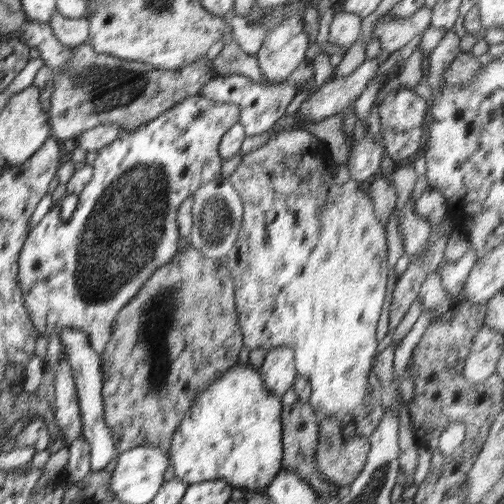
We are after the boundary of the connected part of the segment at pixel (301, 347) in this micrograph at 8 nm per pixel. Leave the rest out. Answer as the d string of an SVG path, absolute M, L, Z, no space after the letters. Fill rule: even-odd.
M297 129L292 131L283 131L275 136L270 137L270 140L267 140L267 143L262 146L262 148L258 148L258 150L254 150L246 156L243 156L240 165L236 168L236 170L232 173L232 175L228 178L231 182L231 185L236 189L236 192L240 195L241 203L243 204L243 218L242 223L240 224L240 232L238 232L238 237L235 240L235 243L232 245L230 252L226 255L227 261L226 266L228 266L228 270L230 276L233 278L233 284L235 286L235 307L239 316L239 328L242 331L243 336L243 346L248 350L254 350L256 348L265 348L267 351L278 348L280 346L290 347L294 351L295 358L295 366L297 374L300 377L307 377L309 380L309 385L311 386L311 393L307 403L313 408L313 411L318 416L318 414L327 414L327 416L337 416L337 418L342 419L344 416L349 416L351 411L358 404L362 404L362 401L365 397L372 398L372 403L374 402L373 397L366 392L367 387L369 386L368 381L370 380L369 374L371 370L371 366L373 364L374 357L376 355L376 346L378 342L376 341L376 325L378 324L378 319L380 318L380 311L382 310L382 306L384 306L384 300L386 300L386 284L387 274L388 274L388 263L387 263L387 238L386 238L386 230L385 226L380 223L380 219L377 215L374 214L373 211L373 202L369 198L369 195L366 191L361 190L357 182L353 178L349 178L348 164L336 164L332 158L332 154L329 152L326 144L318 137L311 136L308 132Z

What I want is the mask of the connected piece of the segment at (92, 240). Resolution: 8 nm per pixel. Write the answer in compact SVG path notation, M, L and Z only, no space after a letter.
M199 95L190 96L184 98L180 103L176 103L173 108L166 110L166 112L160 114L157 118L138 127L138 129L128 132L124 131L110 145L98 150L98 156L92 162L93 174L91 180L89 184L85 185L78 197L78 203L72 213L72 219L62 220L60 218L60 206L52 206L45 214L45 217L42 218L42 221L26 237L23 249L20 251L17 268L18 284L20 285L23 303L25 304L28 316L40 334L50 336L55 332L61 331L63 328L72 327L73 329L87 331L88 342L96 352L101 353L104 350L112 334L117 314L136 296L136 293L144 286L144 283L152 274L154 274L154 271L164 266L167 262L170 262L174 258L174 255L178 253L178 240L180 240L178 222L176 222L178 207L203 184L221 176L220 169L223 164L223 159L220 158L220 154L218 153L220 141L222 136L234 124L238 123L239 118L240 107L236 104L218 103L204 99L204 97L200 97Z

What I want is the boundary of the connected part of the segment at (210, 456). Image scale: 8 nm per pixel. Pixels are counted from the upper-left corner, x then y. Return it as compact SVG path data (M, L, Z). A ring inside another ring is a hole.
M237 364L232 369L226 371L222 376L218 377L214 382L211 382L197 397L194 404L189 408L185 418L178 425L175 433L170 440L170 447L168 447L168 454L172 468L174 468L174 476L177 479L183 480L188 484L196 484L197 482L204 482L209 480L216 480L218 478L225 480L233 489L243 488L248 490L264 490L269 487L269 484L274 480L274 477L279 473L282 466L283 457L283 442L282 436L282 403L281 397L274 395L265 387L264 380L259 370L252 369L249 364Z

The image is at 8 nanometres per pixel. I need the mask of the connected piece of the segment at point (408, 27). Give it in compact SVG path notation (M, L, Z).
M425 6L403 19L386 13L374 24L373 36L380 40L381 50L391 54L408 44L414 36L420 35L430 23L431 9Z

